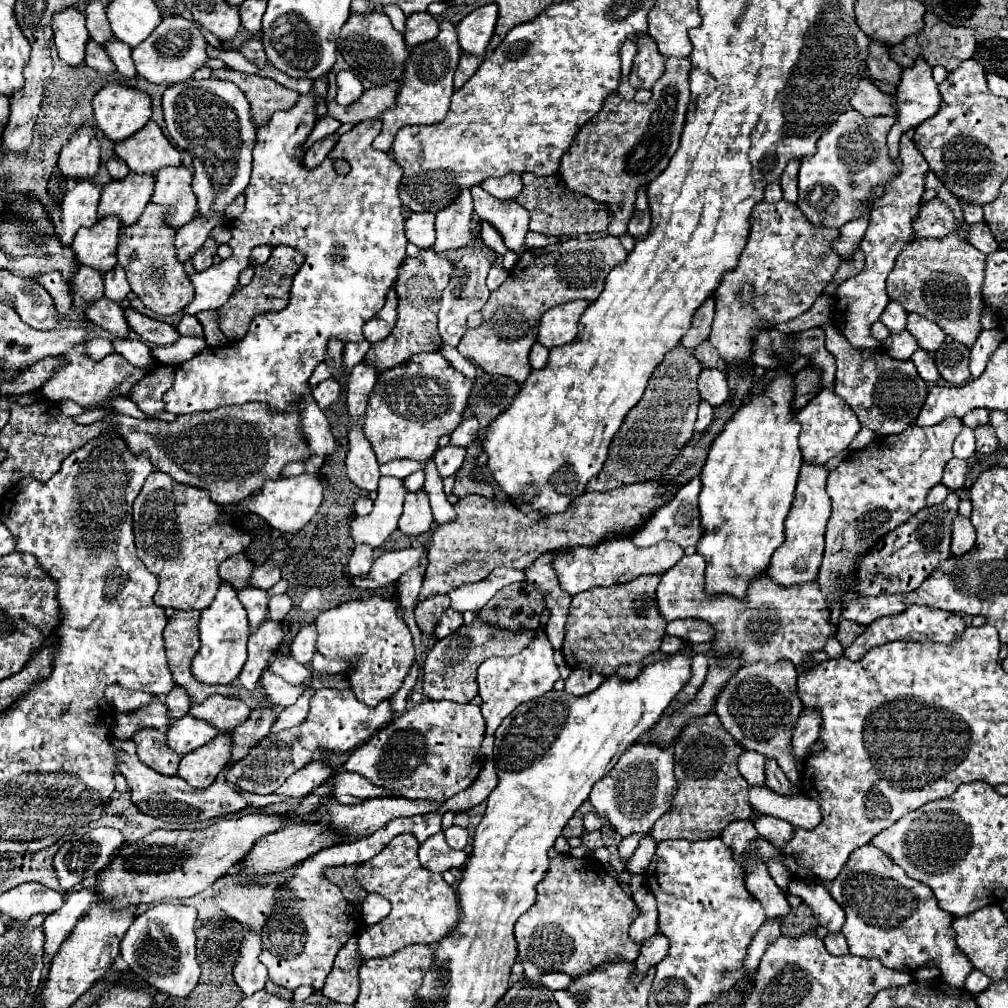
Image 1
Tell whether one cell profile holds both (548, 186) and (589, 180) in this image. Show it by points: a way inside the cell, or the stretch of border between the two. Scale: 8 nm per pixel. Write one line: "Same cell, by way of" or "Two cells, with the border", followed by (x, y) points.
Two cells, with the border (558, 174), (563, 176), (565, 183), (572, 192), (591, 197), (597, 203), (602, 203), (608, 208), (610, 211), (610, 223), (605, 233)

